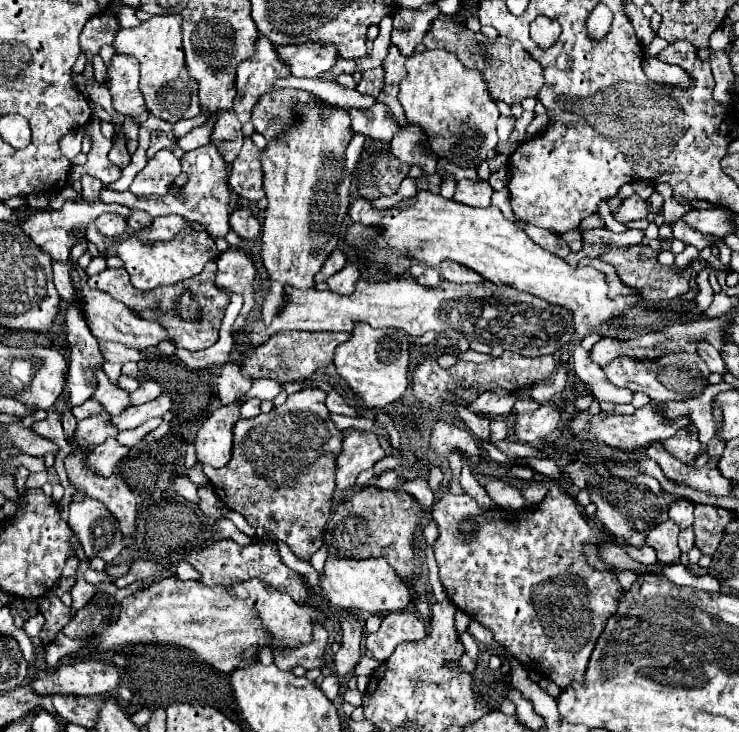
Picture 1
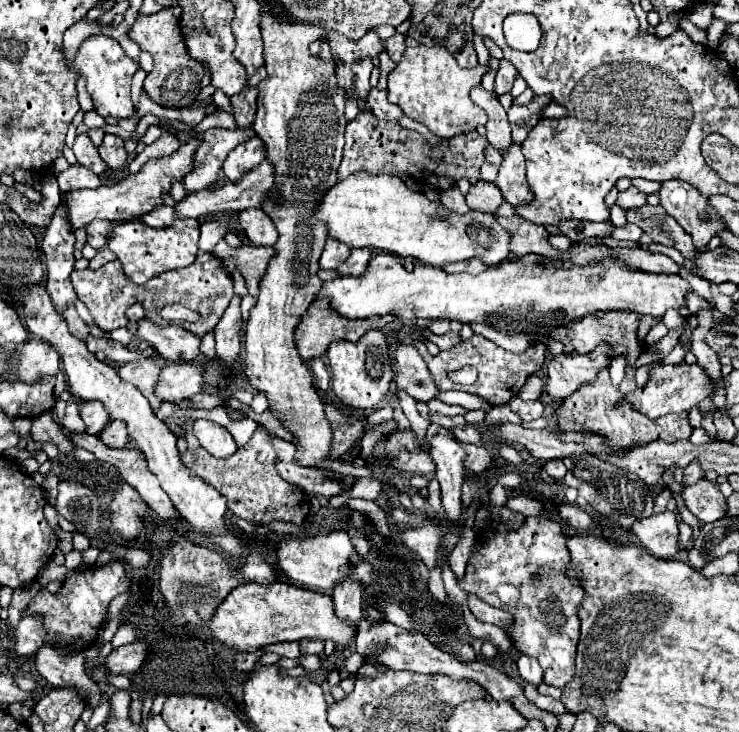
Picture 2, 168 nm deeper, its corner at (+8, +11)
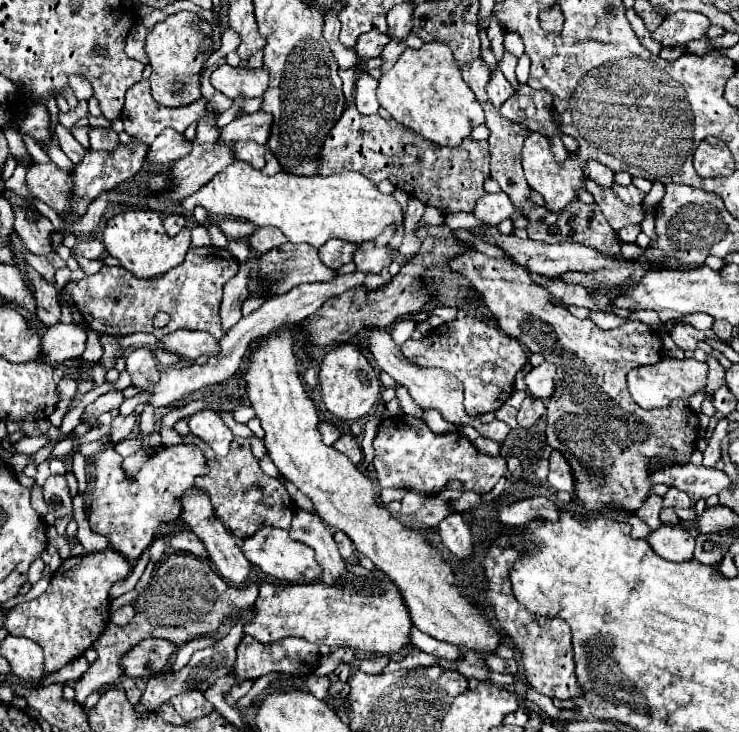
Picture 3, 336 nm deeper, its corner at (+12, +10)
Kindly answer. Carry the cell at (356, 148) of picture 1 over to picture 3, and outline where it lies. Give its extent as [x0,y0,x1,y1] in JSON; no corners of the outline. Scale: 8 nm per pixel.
[338,67,356,101]

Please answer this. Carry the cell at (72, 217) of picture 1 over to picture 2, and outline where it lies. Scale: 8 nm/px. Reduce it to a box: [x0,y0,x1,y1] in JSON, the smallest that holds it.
[62,140,200,230]

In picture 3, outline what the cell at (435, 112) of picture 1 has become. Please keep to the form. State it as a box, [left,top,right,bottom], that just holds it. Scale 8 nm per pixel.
[378,41,484,147]

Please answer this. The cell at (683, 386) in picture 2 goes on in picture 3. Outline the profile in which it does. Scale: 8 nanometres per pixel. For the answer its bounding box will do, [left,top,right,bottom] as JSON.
[627,357,708,409]

